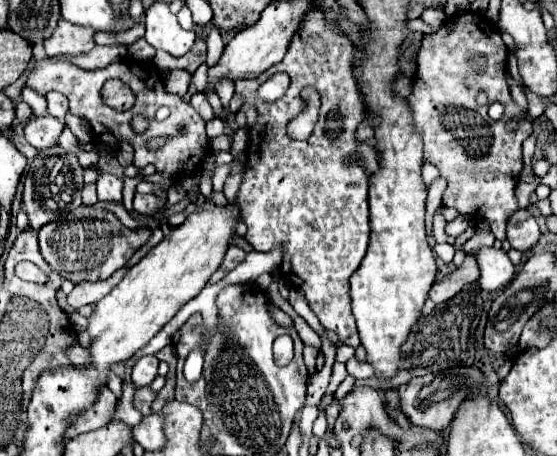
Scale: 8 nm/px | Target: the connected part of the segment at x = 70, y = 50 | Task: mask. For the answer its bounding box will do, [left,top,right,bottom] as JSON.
[45,19,95,57]

